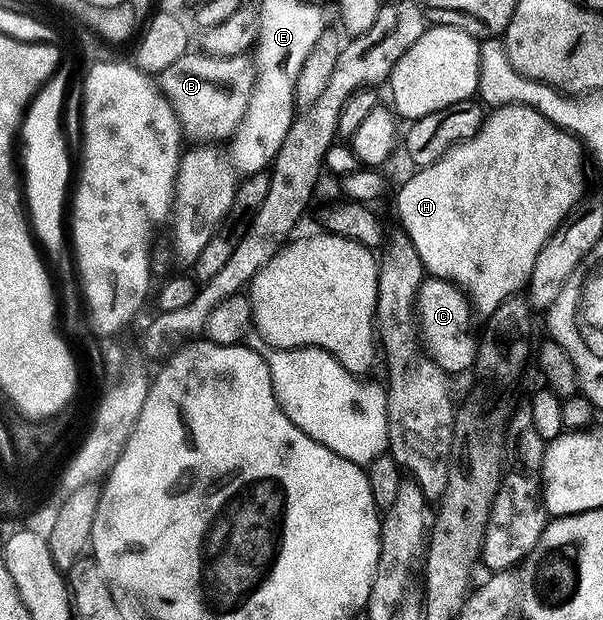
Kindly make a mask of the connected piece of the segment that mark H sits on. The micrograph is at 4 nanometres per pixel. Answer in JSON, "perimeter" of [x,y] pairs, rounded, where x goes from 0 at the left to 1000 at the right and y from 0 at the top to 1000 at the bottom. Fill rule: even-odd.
{"perimeter":[[[831,169],[816,174],[801,190],[801,202],[778,224],[758,231],[745,244],[738,244],[718,261],[716,266],[703,266],[687,274],[688,281],[670,295],[655,318],[655,344],[662,348],[660,368],[675,377],[677,387],[692,405],[703,435],[716,447],[730,447],[748,453],[765,468],[779,487],[783,500],[798,508],[796,513],[811,513],[824,500],[824,495],[842,479],[852,477],[866,468],[877,450],[877,437],[884,431],[884,418],[891,418],[891,405],[914,382],[915,374],[935,353],[962,329],[967,311],[967,297],[973,285],[967,281],[967,253],[970,260],[968,235],[947,215],[939,215],[930,205],[924,205],[904,185],[892,182],[876,169]]]}

